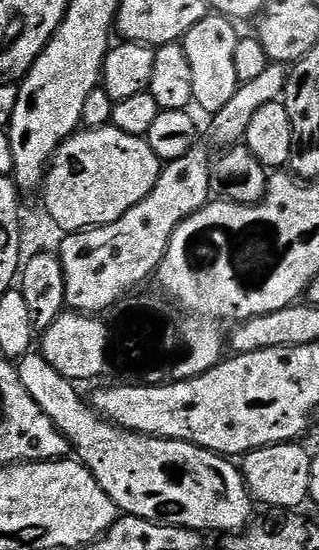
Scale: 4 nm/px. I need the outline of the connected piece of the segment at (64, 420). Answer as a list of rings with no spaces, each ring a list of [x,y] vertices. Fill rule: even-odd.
[[[31,349],[23,359],[17,360],[20,385],[28,389],[28,397],[48,413],[52,425],[60,429],[60,433],[70,442],[73,454],[96,477],[100,489],[112,497],[119,512],[135,515],[144,521],[163,523],[173,527],[187,527],[190,531],[218,531],[217,533],[233,533],[245,528],[255,514],[255,500],[250,498],[250,490],[242,479],[242,472],[234,467],[229,458],[205,451],[191,443],[179,439],[157,439],[154,435],[142,435],[138,431],[125,431],[117,427],[111,420],[101,416],[89,402],[82,400],[77,391],[75,380],[64,377],[48,365],[48,361],[37,350]]]

